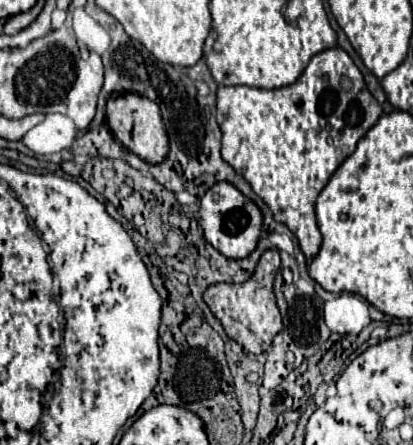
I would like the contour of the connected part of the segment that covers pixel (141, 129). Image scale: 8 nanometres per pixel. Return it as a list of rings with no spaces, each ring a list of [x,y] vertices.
[[[124,93],[118,97],[110,97],[106,105],[106,121],[112,133],[120,139],[120,143],[136,153],[140,159],[148,163],[162,163],[168,155],[168,135],[160,117],[160,109],[150,99],[144,99],[136,93]]]

